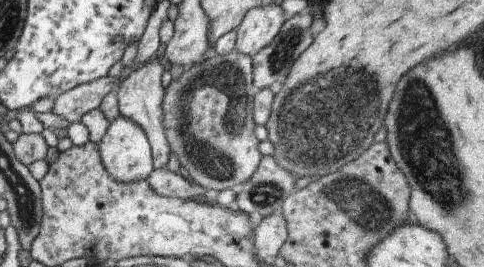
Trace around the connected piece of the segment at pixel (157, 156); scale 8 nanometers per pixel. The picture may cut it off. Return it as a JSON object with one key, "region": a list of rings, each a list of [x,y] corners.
{"region":[[[152,56],[144,62],[143,66],[131,72],[121,84],[115,88],[120,115],[128,120],[133,120],[146,133],[151,151],[154,170],[160,170],[166,167],[170,160],[170,145],[166,138],[166,128],[164,128],[164,112],[162,112],[162,96],[164,94],[162,87],[162,73],[166,65],[160,62],[161,56]]]}

